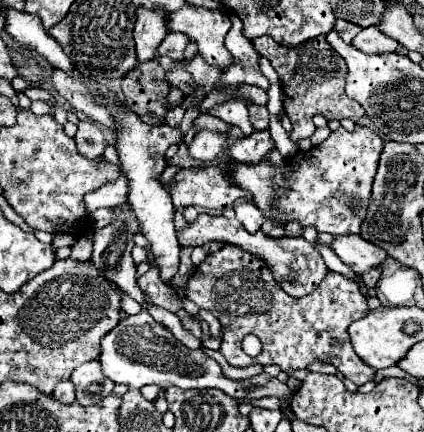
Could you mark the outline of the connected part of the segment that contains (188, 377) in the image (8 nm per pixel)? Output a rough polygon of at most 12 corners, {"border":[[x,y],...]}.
{"border":[[144,307],[102,341],[104,375],[130,389],[220,389],[290,399],[260,373],[228,379]]}

